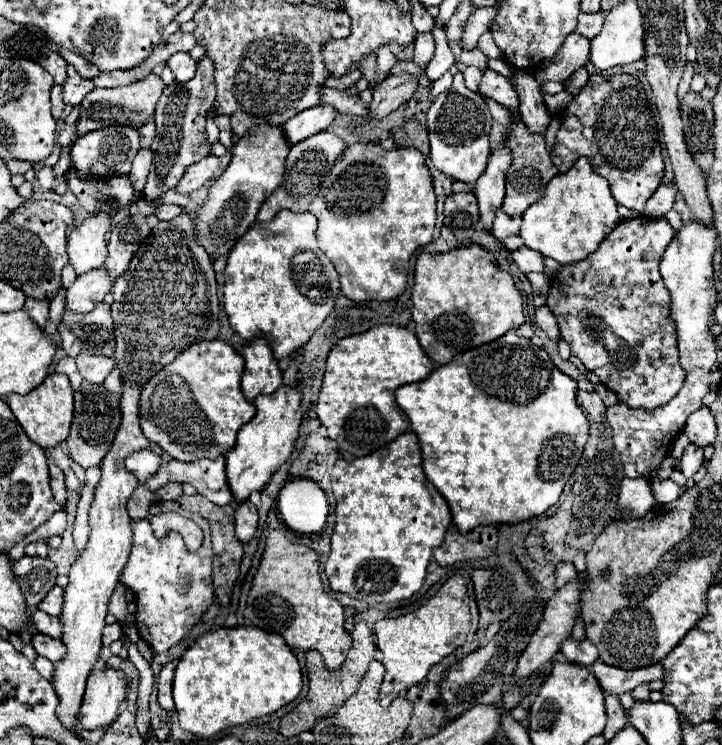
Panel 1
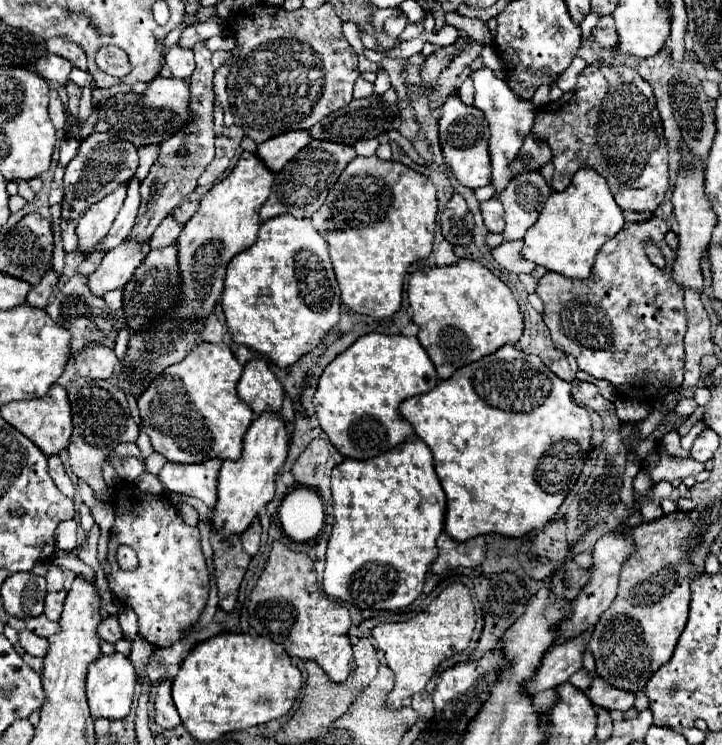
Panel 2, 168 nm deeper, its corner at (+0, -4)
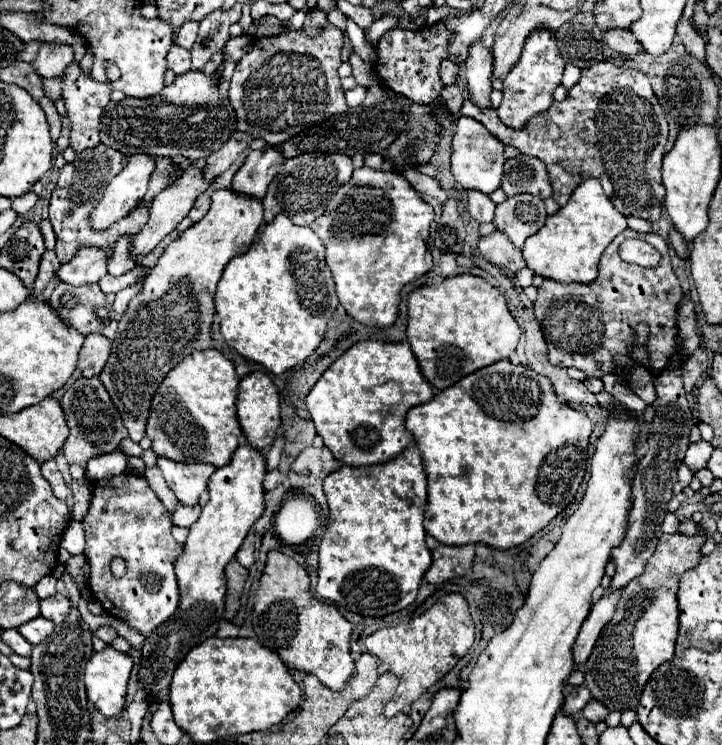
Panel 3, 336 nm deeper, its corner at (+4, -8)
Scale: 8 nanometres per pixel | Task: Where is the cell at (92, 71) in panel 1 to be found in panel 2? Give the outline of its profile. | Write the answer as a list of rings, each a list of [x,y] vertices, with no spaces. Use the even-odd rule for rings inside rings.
[[[52,38],[52,40],[48,40],[48,50],[56,56],[70,60],[76,68],[86,70],[86,54],[78,44],[72,44],[72,42],[62,40],[62,38]]]

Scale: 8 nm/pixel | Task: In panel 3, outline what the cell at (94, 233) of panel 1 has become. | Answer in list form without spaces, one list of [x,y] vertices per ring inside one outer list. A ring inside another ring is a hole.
[[[130,156],[124,170],[108,184],[100,204],[94,208],[90,218],[92,228],[104,230],[124,218],[144,198],[154,168],[156,162],[152,156]]]

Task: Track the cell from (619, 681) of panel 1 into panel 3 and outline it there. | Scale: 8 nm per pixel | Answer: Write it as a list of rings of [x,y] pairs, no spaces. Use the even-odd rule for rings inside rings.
[[[590,700],[590,702],[584,706],[582,716],[584,716],[586,720],[590,720],[592,724],[598,724],[598,722],[602,722],[602,720],[608,716],[608,708],[602,706],[602,704],[598,704],[598,700]]]

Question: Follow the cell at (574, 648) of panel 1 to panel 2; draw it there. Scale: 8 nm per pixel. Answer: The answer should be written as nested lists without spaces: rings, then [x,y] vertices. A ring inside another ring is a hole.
[[[582,668],[582,670],[578,670],[574,676],[570,676],[570,682],[572,682],[576,688],[586,690],[586,688],[590,686],[590,672]]]

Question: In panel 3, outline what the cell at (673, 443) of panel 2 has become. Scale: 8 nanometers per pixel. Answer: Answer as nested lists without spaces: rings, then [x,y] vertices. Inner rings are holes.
[[[682,464],[680,470],[678,470],[678,484],[674,486],[674,494],[680,494],[684,488],[688,488],[692,478],[694,478],[694,472]]]

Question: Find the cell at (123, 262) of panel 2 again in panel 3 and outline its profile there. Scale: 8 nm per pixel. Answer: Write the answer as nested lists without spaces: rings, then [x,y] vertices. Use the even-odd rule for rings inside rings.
[[[190,164],[190,168],[186,168],[186,170],[182,172],[182,176],[180,176],[174,184],[170,184],[166,190],[162,190],[162,192],[154,198],[152,208],[150,208],[150,220],[148,220],[148,224],[146,224],[146,226],[140,230],[140,234],[134,238],[134,244],[130,244],[130,252],[132,252],[132,254],[146,256],[148,252],[152,252],[152,250],[158,246],[158,242],[160,242],[164,236],[168,236],[168,234],[188,216],[188,212],[192,210],[196,198],[198,198],[202,192],[206,192],[206,190],[214,184],[214,180],[206,180],[206,178],[202,176],[202,172],[204,172],[202,166]]]

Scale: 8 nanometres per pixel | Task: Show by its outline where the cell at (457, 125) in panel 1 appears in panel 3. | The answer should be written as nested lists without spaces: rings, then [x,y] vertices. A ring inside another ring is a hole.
[[[460,116],[460,120],[456,120],[456,134],[452,140],[452,174],[456,182],[462,184],[462,188],[476,188],[482,194],[492,194],[500,188],[504,162],[504,144],[492,136],[484,124],[478,124],[478,120],[466,116]]]

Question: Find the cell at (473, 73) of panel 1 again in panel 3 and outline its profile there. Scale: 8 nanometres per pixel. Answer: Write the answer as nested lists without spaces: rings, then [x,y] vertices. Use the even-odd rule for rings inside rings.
[[[598,62],[590,68],[582,70],[582,76],[574,88],[570,88],[564,102],[554,102],[546,112],[534,116],[524,130],[506,128],[500,120],[496,110],[482,110],[472,100],[464,102],[462,114],[482,122],[490,134],[494,134],[506,146],[518,148],[526,156],[534,156],[544,162],[550,182],[552,182],[552,198],[564,206],[578,182],[586,178],[598,178],[604,186],[606,196],[610,198],[612,206],[624,216],[644,218],[648,222],[658,222],[662,212],[664,188],[660,180],[660,166],[666,154],[666,140],[668,140],[668,122],[658,98],[652,92],[652,86],[644,72],[632,68],[620,68],[612,62]]]

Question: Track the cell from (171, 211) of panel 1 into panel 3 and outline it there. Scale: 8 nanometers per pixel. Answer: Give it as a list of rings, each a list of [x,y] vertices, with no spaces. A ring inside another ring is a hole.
[[[204,194],[204,196],[198,198],[198,202],[194,204],[194,208],[192,208],[192,212],[190,212],[188,216],[190,216],[194,222],[198,222],[198,220],[208,212],[208,210],[210,210],[210,196]]]

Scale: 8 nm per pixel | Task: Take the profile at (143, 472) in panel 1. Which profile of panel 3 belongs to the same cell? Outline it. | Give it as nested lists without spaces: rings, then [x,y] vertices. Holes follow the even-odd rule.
[[[114,450],[112,454],[102,454],[102,456],[90,458],[88,466],[86,466],[86,476],[90,480],[100,480],[106,476],[122,474],[124,470],[126,470],[126,456],[118,450]]]

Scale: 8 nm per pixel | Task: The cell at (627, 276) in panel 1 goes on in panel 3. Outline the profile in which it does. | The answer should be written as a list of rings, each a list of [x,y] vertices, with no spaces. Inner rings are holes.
[[[624,230],[610,246],[604,250],[600,260],[600,276],[596,282],[584,284],[560,284],[554,280],[544,280],[538,288],[538,300],[534,302],[534,314],[542,326],[544,338],[548,342],[550,364],[562,368],[578,368],[586,372],[588,378],[602,378],[614,372],[612,358],[616,354],[626,354],[630,342],[634,340],[634,328],[646,322],[650,328],[648,350],[652,358],[654,372],[666,368],[670,356],[676,352],[678,338],[678,304],[684,298],[680,282],[672,270],[668,244],[658,234],[638,234],[634,230]],[[626,238],[638,238],[652,244],[660,252],[660,264],[656,268],[644,268],[638,264],[624,262],[618,256],[620,242]]]

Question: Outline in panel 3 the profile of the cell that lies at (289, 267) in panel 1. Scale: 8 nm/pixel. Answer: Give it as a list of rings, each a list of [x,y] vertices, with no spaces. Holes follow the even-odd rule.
[[[278,214],[270,224],[262,224],[250,246],[242,256],[228,262],[216,288],[216,314],[220,316],[220,332],[224,340],[244,358],[262,364],[272,374],[282,374],[304,362],[322,342],[328,320],[338,306],[334,280],[324,262],[324,244],[312,228],[292,224]]]

